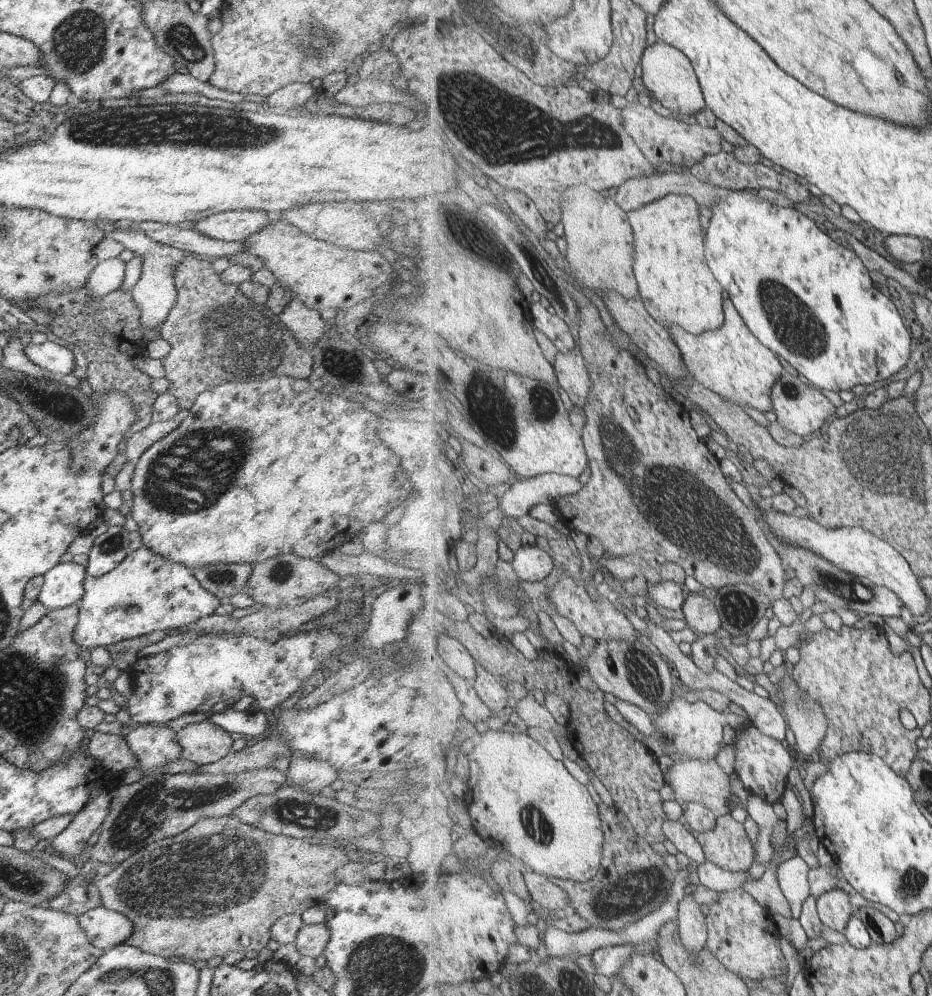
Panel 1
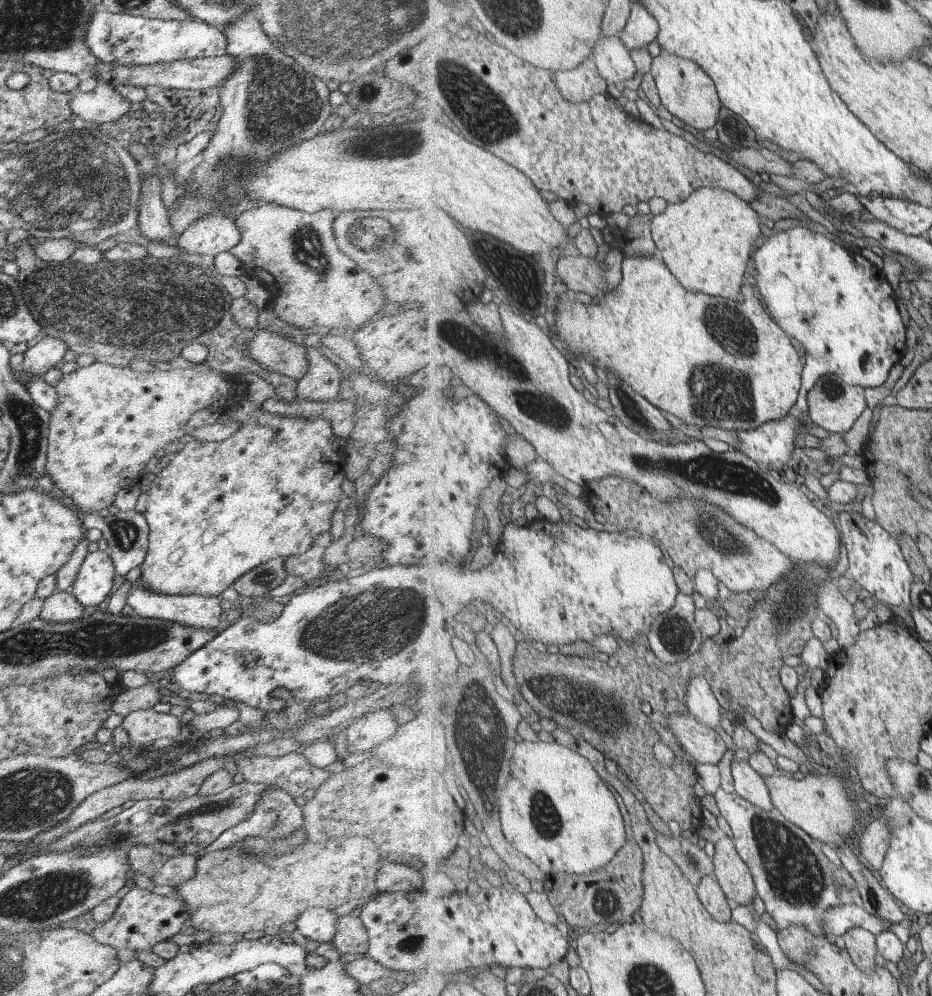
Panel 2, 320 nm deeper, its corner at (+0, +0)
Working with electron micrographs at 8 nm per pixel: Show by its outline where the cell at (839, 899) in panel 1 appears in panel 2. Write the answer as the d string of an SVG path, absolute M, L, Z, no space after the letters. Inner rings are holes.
M863 927L849 929L844 935L844 944L855 964L864 973L875 973L877 962L873 958L879 954L877 938L870 930Z

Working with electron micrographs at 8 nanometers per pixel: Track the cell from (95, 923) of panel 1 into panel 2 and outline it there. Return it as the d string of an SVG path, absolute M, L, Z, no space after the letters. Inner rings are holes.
M129 890L118 902L112 916L92 930L91 936L115 950L147 950L154 944L168 940L186 926L190 912L181 897L167 897L148 890Z

